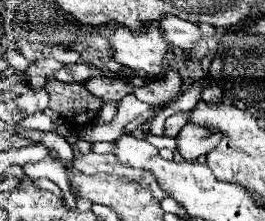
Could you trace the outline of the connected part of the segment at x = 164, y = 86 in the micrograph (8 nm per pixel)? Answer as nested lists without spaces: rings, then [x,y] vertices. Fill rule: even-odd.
[[[166,70],[164,76],[154,78],[154,80],[146,80],[142,88],[134,88],[134,96],[150,106],[158,106],[162,102],[166,104],[182,92],[180,84],[182,84],[180,74],[176,70]]]

